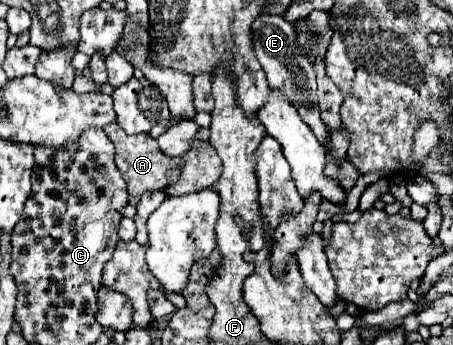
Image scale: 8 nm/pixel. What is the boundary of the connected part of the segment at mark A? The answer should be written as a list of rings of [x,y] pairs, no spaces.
[[[116,122],[108,124],[104,128],[104,132],[114,144],[114,159],[127,184],[128,203],[136,206],[140,196],[142,196],[142,192],[146,192],[146,190],[164,190],[164,186],[166,186],[166,170],[170,168],[170,164],[178,164],[178,160],[166,158],[162,154],[162,150],[158,148],[158,142],[150,134],[128,135],[122,128],[118,128]]]

